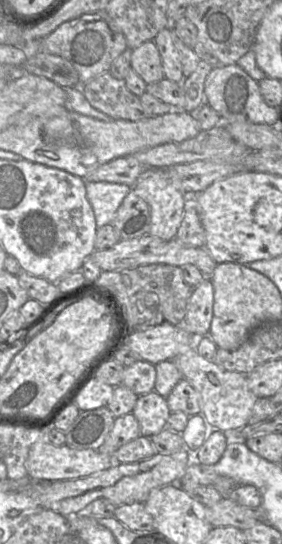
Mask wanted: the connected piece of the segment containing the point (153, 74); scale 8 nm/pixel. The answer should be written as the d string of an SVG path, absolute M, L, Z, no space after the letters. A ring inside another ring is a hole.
M153 40L146 41L131 51L131 68L146 84L165 78L161 56Z

